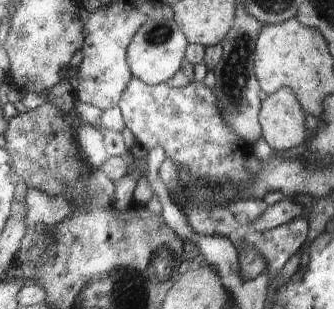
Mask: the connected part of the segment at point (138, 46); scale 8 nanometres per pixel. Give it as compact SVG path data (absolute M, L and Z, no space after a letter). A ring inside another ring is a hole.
M163 17L146 21L135 33L126 47L126 60L133 77L149 85L157 85L169 80L181 69L186 57L187 38L173 17Z

